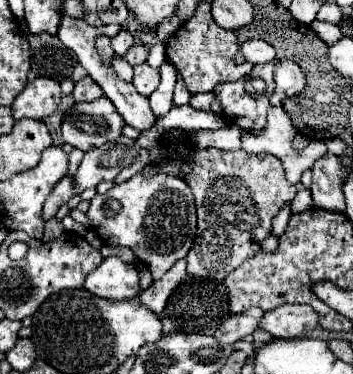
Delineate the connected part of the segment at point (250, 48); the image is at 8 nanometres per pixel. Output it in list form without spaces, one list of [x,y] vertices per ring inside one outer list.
[[[247,40],[241,44],[241,52],[247,62],[251,64],[269,64],[275,60],[275,50],[267,42],[261,40]]]

